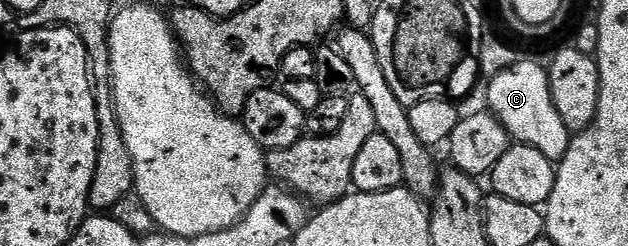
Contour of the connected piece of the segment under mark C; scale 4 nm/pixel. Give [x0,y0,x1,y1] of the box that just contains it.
[486,58,573,162]

